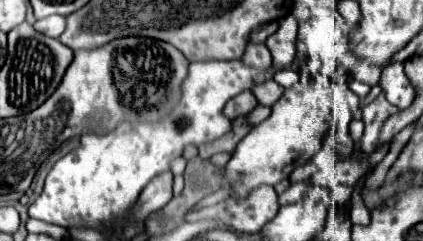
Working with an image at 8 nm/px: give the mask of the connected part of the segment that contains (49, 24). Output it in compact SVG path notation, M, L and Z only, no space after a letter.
M48 16L48 18L36 20L36 24L34 24L36 30L40 30L42 34L52 36L52 38L60 38L60 34L64 32L64 26L66 26L64 16Z

